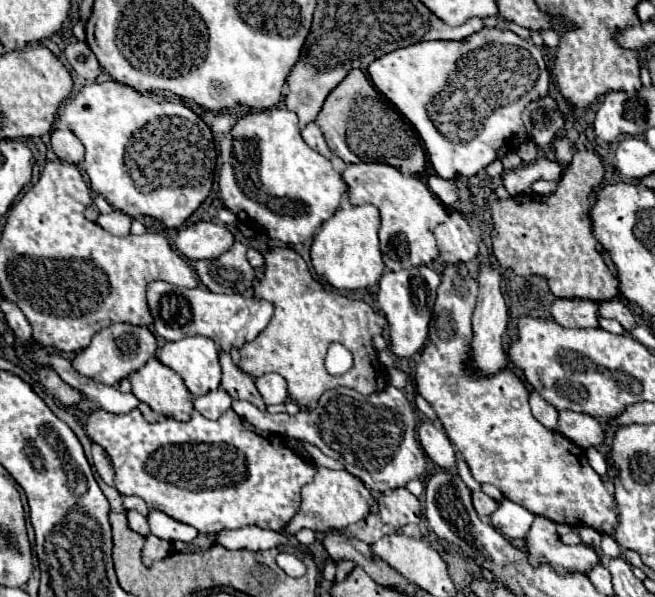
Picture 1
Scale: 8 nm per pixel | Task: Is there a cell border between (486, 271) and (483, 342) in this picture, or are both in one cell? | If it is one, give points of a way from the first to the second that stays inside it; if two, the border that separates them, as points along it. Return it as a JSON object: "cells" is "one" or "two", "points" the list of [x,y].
{"cells":"one","points":[[487,307]]}

